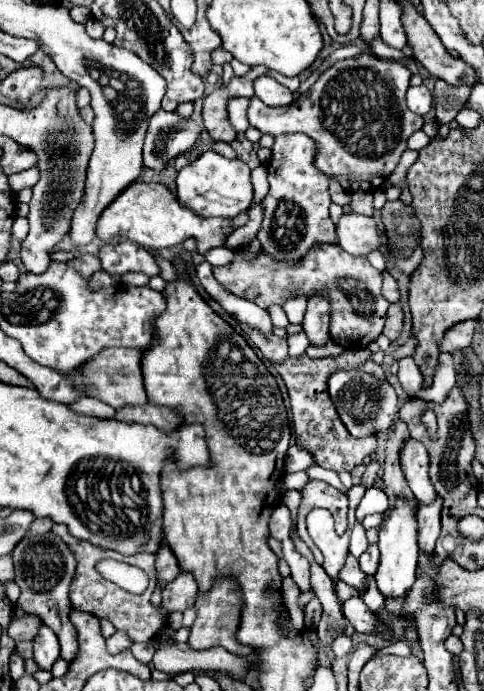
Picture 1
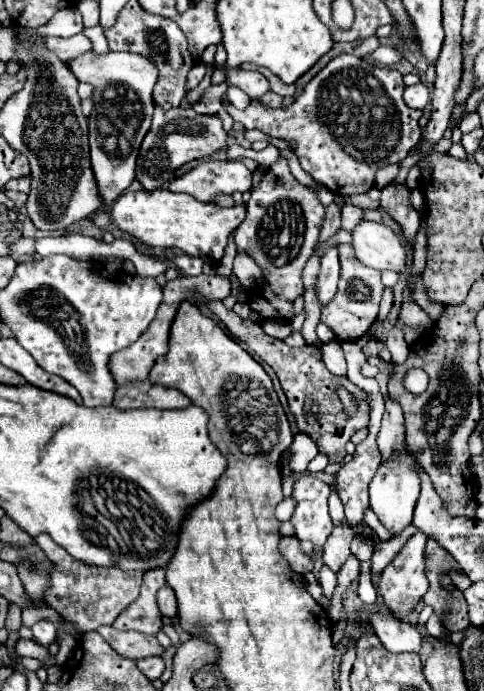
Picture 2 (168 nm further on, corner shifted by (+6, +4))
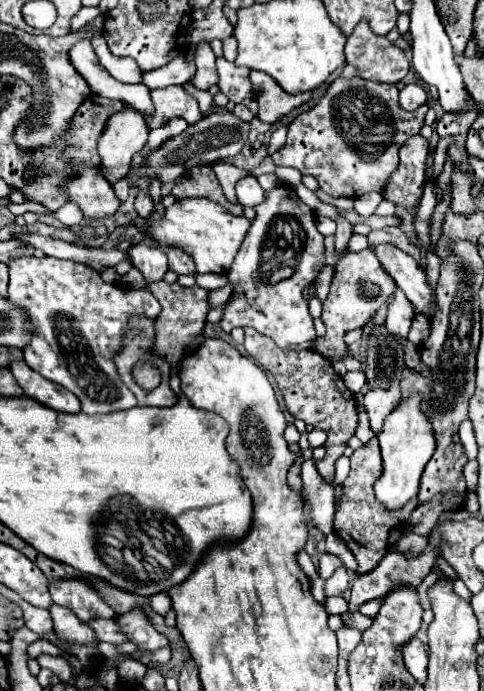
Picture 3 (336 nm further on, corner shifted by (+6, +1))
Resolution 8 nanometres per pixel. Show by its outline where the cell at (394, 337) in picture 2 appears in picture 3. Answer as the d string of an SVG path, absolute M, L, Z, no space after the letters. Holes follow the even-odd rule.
M397 289L395 291L395 301L389 305L385 327L393 337L405 341L407 333L409 333L409 327L411 327L411 321L413 321L411 303L405 299L405 293L401 289Z

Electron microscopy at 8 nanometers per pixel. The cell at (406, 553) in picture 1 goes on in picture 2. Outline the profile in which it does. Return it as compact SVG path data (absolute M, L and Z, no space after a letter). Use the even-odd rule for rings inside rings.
M405 448L405 450L393 450L391 452L391 458L389 460L383 460L379 464L377 474L371 480L371 486L369 486L371 508L377 514L377 518L381 520L381 524L387 530L391 530L393 534L397 534L405 526L411 524L415 502L419 498L419 490L421 490L421 480L419 480L415 456L411 454L409 448Z

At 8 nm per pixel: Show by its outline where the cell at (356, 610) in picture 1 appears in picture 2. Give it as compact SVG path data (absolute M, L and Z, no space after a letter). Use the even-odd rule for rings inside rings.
M389 612L371 614L371 628L389 652L419 654L419 650L421 650L423 636L417 632L417 628L395 616L389 616Z

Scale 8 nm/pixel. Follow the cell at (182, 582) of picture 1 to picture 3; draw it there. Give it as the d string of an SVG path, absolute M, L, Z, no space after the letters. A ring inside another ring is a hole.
M157 593L157 595L151 595L149 597L151 601L151 609L159 615L167 615L169 609L171 609L171 597L167 593Z

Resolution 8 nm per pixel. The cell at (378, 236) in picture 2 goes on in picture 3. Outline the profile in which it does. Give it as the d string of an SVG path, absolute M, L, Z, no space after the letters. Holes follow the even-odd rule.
M391 243L377 245L373 253L377 255L381 267L393 277L397 287L417 307L417 313L431 317L437 311L437 305L431 305L433 295L427 287L425 271L415 263L415 259Z

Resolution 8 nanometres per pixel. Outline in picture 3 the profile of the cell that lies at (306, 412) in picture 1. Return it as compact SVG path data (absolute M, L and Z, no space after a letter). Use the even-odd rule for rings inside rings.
M245 327L245 351L247 355L259 365L273 373L287 409L295 419L305 421L313 429L321 429L327 433L325 441L325 457L317 463L317 471L325 481L333 481L335 477L335 461L343 455L347 441L355 435L359 413L355 395L345 387L341 375L337 375L329 363L329 359L321 357L317 351L303 349L303 351L281 351L273 339Z

